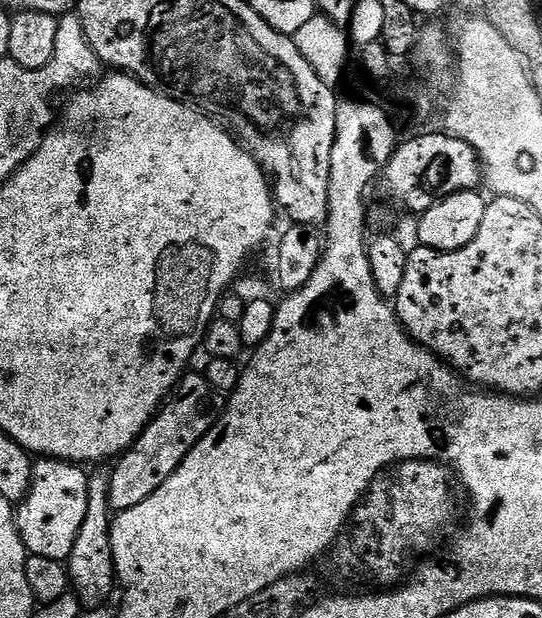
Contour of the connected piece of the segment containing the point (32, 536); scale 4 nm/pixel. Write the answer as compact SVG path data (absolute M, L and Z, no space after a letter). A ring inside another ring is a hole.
M40 458L33 463L30 490L14 512L16 529L31 555L67 561L86 519L88 478L89 473L81 465L66 460Z

